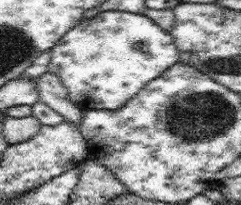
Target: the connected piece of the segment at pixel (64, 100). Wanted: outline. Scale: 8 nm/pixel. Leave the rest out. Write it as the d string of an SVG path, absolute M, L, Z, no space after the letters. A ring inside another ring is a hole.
M46 71L36 81L40 101L59 113L65 119L64 122L73 123L79 128L83 119L83 109L71 102L68 90L61 79Z

